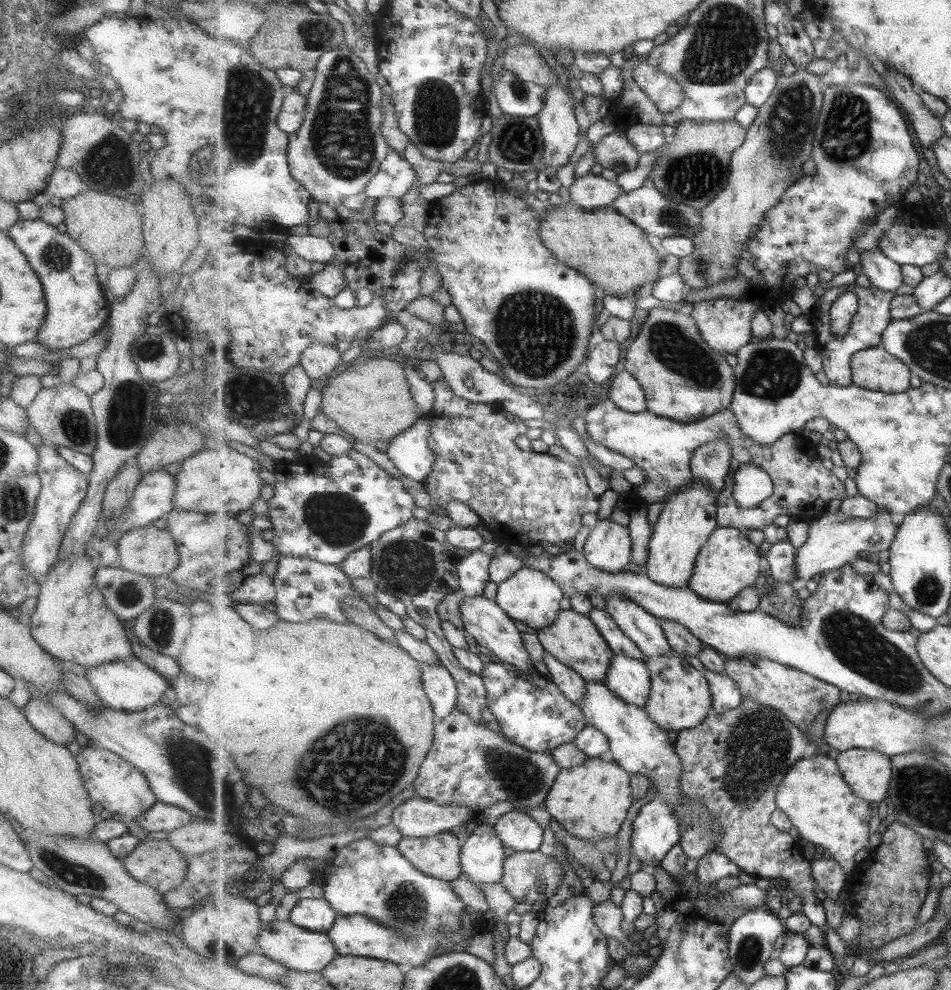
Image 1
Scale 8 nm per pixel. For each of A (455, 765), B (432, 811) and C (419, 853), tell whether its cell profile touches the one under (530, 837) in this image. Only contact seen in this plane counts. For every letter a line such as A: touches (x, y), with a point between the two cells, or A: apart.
A: touches (519, 811)
B: apart
C: apart

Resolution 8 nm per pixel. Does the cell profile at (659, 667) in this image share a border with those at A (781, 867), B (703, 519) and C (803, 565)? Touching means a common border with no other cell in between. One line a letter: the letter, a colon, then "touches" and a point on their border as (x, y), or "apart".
A: touches (696, 725)
B: apart
C: apart

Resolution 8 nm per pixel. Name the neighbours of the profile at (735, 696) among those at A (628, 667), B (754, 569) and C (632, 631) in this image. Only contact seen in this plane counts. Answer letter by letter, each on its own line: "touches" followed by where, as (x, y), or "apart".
A: apart
B: apart
C: apart

